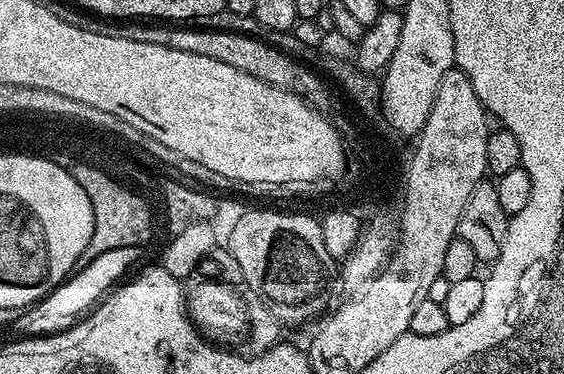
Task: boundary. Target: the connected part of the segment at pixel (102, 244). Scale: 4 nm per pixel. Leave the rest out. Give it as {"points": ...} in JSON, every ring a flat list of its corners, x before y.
{"points":[[81,167,81,170,71,170,71,173,73,179,79,184,79,188,87,192,87,200,91,200,93,213,91,240,87,240,87,248,83,248,79,256,77,270,87,268,93,260,98,259,105,252,129,248,129,242,135,243,135,240,141,240,147,236,147,214,137,198,125,193,125,190,121,190,119,186,113,186,113,183,109,182,104,174,97,173,97,170]]}

